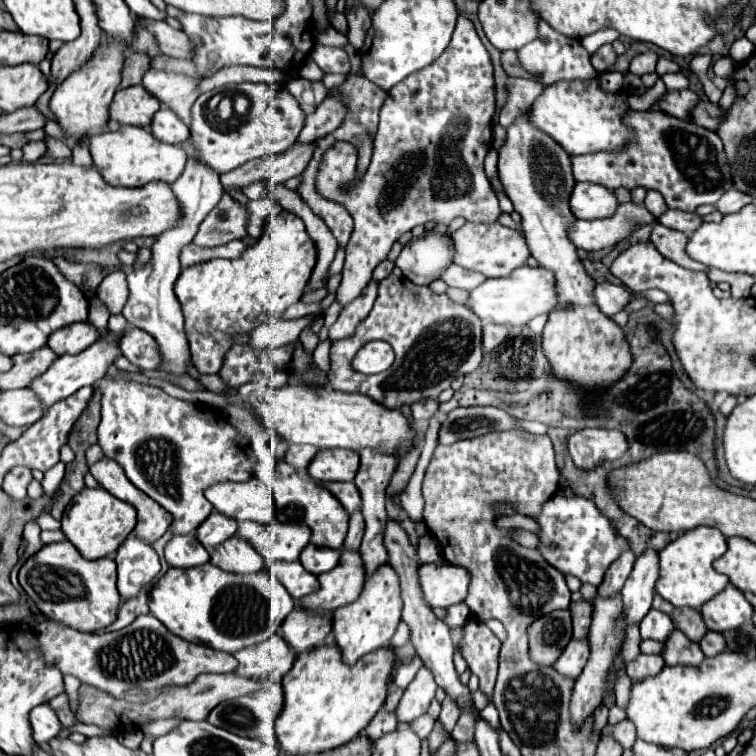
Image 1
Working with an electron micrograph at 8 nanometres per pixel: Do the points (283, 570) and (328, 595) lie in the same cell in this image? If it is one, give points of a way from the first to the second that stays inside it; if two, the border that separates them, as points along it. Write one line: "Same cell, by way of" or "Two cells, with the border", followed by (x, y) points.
Two cells, with the border (300, 604), (301, 600), (306, 595), (310, 595), (310, 593), (315, 593), (316, 591), (319, 591), (320, 584), (317, 576)

